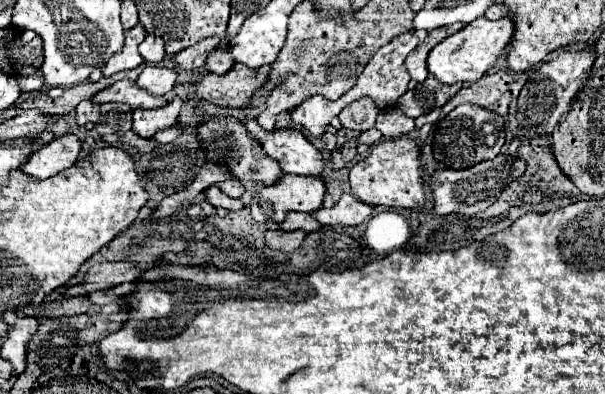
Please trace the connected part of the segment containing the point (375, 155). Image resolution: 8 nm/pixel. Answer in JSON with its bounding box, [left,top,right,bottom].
[350,137,426,207]

